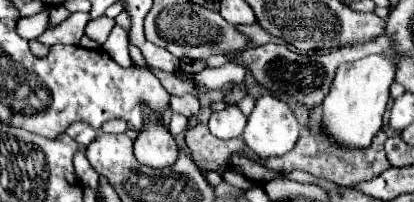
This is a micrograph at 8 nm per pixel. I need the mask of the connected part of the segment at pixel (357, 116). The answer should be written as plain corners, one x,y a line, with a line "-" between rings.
370,54
356,62
340,64
332,88
322,104
324,130
342,146
366,148
374,134
382,128
382,114
390,98
390,84
396,76
398,58
384,54

